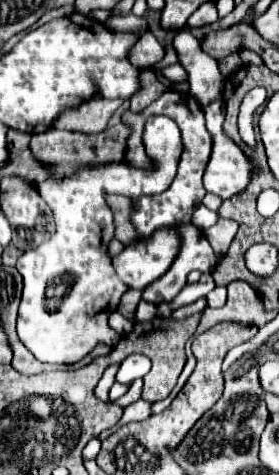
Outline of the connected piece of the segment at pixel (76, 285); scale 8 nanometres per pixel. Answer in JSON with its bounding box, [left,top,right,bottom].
[17,115,183,363]

